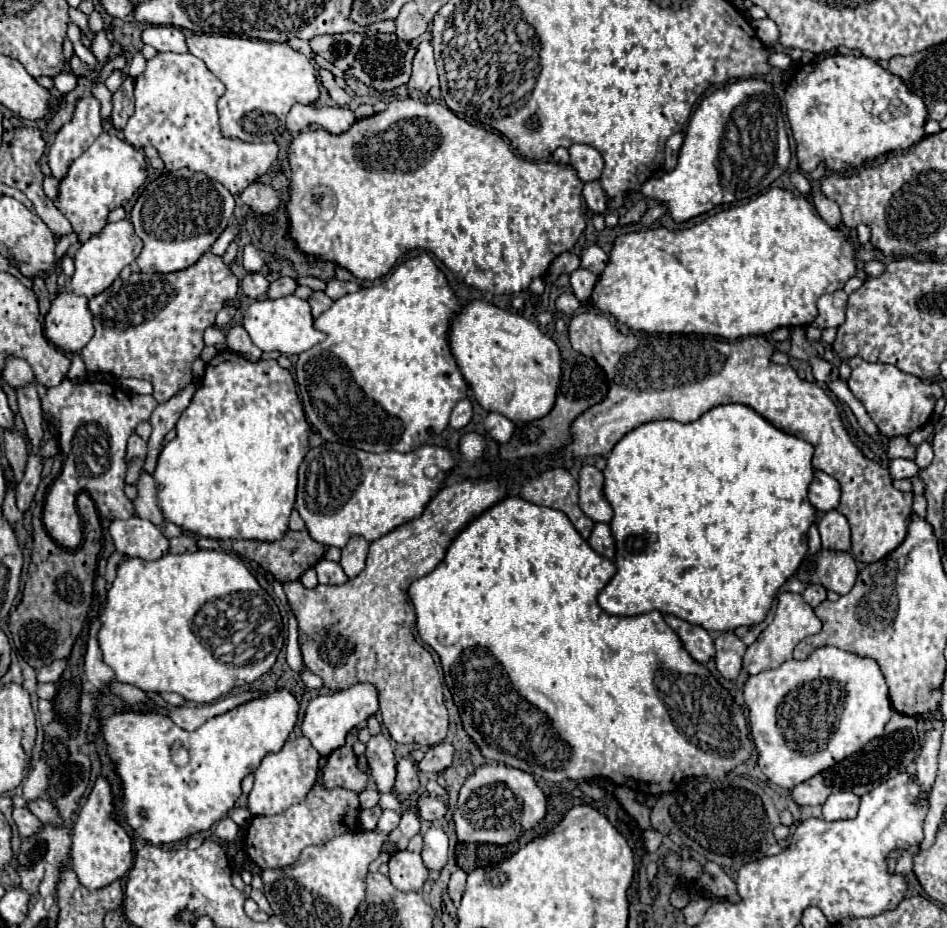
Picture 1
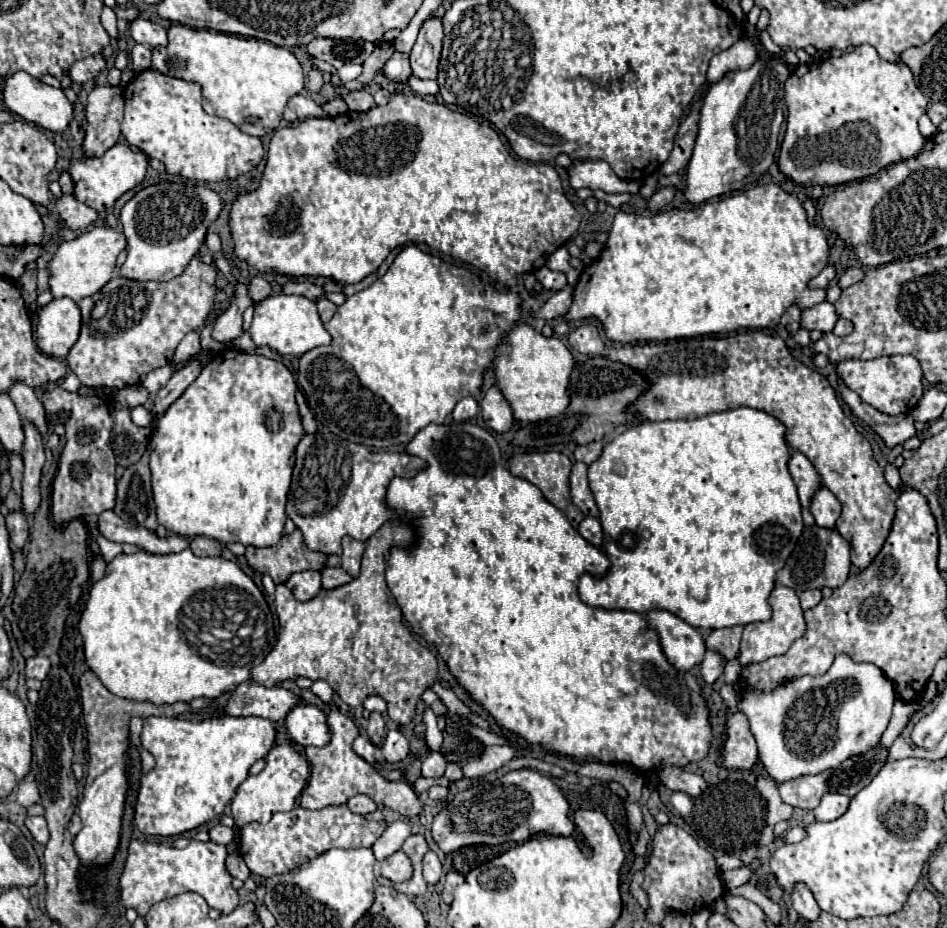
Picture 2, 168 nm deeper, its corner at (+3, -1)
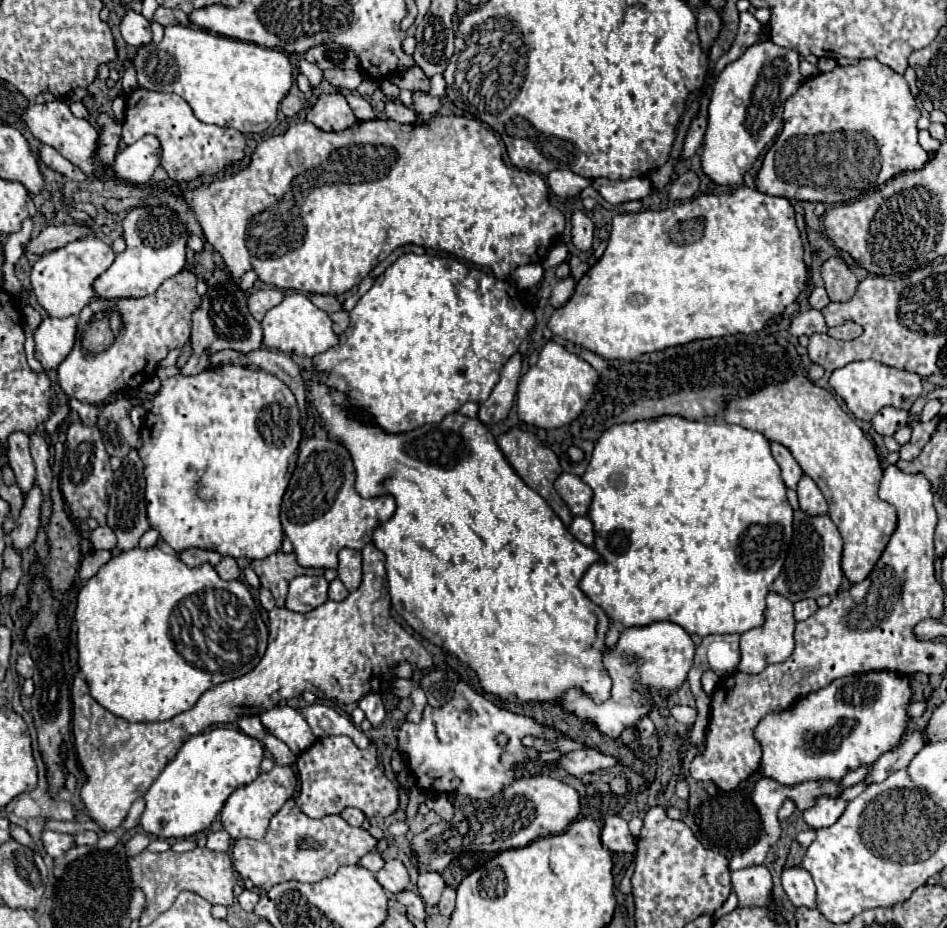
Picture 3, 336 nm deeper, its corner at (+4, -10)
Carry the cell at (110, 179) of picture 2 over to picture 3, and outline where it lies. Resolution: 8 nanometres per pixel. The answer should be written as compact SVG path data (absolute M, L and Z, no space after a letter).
M152 134L142 136L132 146L126 146L116 154L114 172L118 182L146 184L154 170L160 166L160 140Z

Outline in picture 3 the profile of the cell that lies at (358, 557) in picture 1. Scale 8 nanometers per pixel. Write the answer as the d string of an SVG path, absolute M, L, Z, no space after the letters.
M344 548L338 554L340 566L338 566L338 578L344 582L344 586L354 592L362 582L362 554L352 548Z

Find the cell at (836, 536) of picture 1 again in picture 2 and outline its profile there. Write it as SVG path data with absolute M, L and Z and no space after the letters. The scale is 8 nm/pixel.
M819 489L811 501L811 513L815 517L815 523L825 529L835 529L837 519L841 515L841 505L835 499L835 495L829 489Z

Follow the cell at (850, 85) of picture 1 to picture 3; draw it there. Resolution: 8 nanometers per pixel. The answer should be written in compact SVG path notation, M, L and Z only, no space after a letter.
M876 58L860 60L854 66L838 66L832 72L808 78L784 104L784 128L772 148L766 152L756 174L756 190L772 196L784 196L806 202L836 204L864 194L874 184L884 184L896 174L920 170L928 162L928 152L918 144L916 120L920 110L902 74L880 64Z

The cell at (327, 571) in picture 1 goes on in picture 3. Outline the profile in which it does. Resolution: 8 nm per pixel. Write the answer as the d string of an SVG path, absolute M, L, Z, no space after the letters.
M338 578L330 582L330 588L328 588L328 596L330 596L332 600L344 600L348 594L350 594L350 592L346 590L346 586L344 586L344 584L342 584Z

